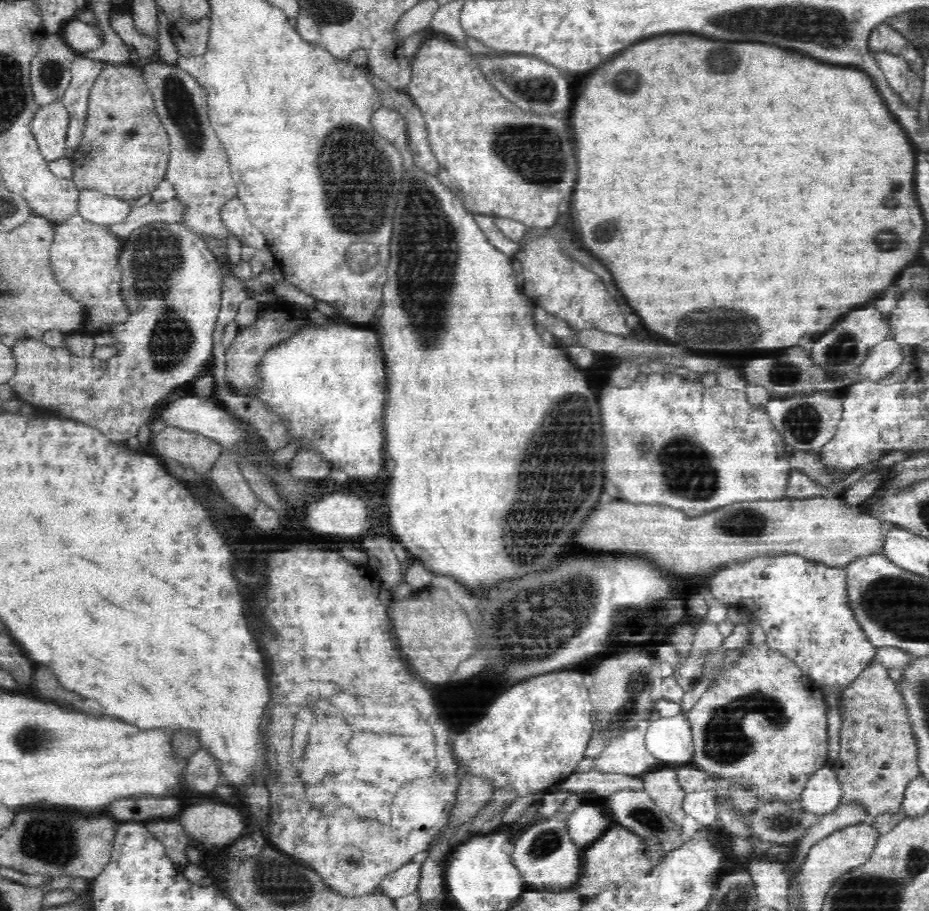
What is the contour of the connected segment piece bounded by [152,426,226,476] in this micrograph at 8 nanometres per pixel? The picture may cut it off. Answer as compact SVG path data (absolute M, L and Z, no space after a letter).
M173 426L152 435L152 439L156 454L162 461L176 460L192 468L197 476L208 473L216 458L226 451L225 446L214 439Z

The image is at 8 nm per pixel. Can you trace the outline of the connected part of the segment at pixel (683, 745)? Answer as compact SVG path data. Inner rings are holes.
M686 714L652 721L644 731L645 749L674 766L692 763L693 736Z

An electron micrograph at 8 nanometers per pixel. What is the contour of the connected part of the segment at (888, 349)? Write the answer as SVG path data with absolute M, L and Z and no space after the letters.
M888 338L876 347L876 352L871 352L872 356L860 367L861 378L868 378L873 383L884 380L890 376L894 370L898 370L906 356L904 356L904 348L902 344L896 342L893 338Z

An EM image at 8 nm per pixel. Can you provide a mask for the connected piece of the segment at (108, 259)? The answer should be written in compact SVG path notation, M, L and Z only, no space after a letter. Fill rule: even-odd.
M78 212L64 220L53 222L52 242L48 248L52 278L60 291L80 306L80 327L74 331L58 328L45 332L43 342L50 348L62 348L70 353L71 340L82 335L93 339L102 332L113 332L116 327L130 323L131 307L123 296L123 263L120 258L125 238L111 232L110 225L84 220Z

